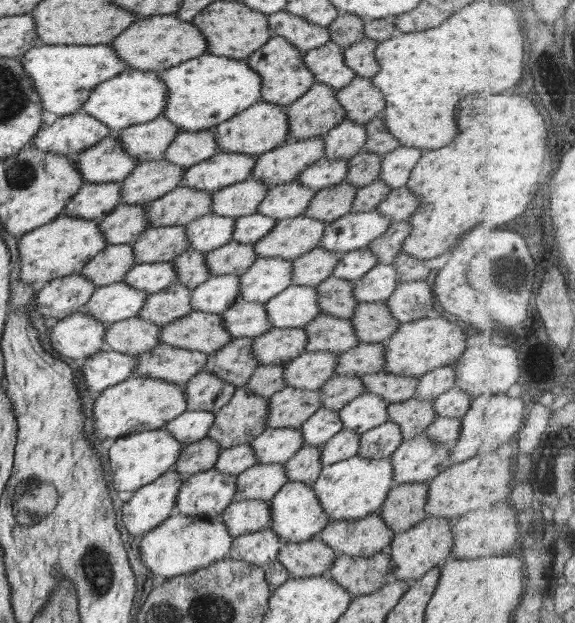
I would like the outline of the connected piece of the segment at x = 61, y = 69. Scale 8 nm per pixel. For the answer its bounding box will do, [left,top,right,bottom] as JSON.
[20,44,130,115]

